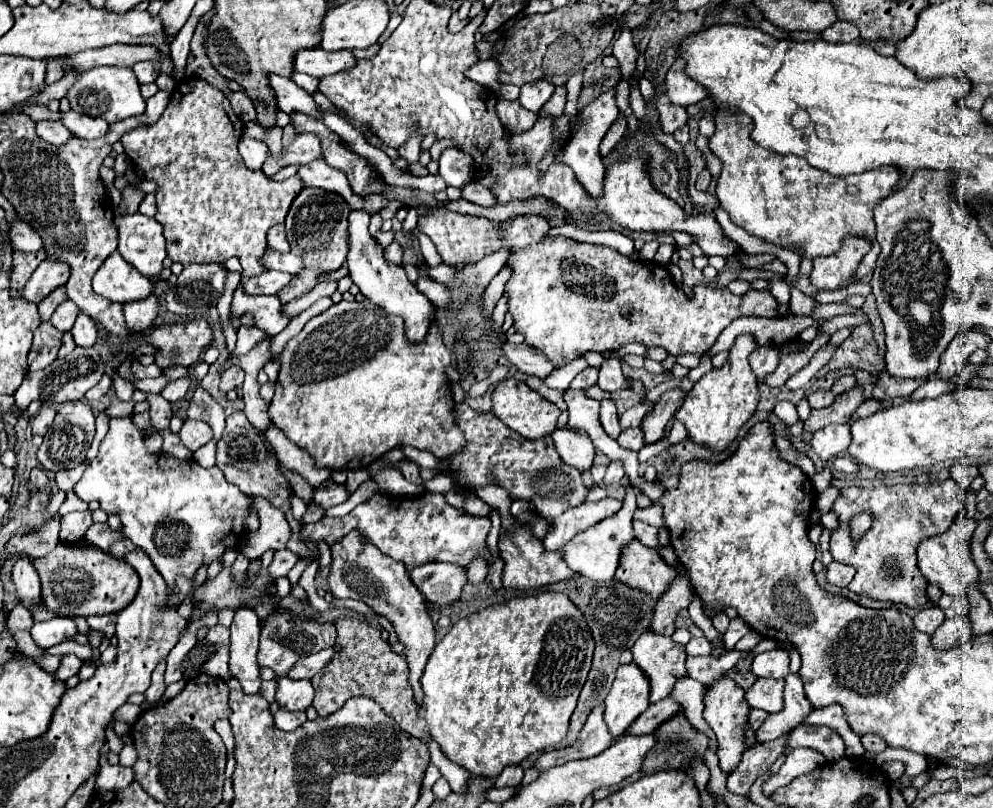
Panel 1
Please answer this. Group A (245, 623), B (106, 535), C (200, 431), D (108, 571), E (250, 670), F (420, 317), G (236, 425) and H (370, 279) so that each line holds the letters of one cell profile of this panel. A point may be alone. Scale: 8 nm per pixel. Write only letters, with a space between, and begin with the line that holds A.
A E
B
C
D
F H
G

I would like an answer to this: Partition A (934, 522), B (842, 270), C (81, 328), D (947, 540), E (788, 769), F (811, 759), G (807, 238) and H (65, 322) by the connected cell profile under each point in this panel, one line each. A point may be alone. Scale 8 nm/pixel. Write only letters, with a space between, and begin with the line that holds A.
A
B
C
D
E F
G
H

